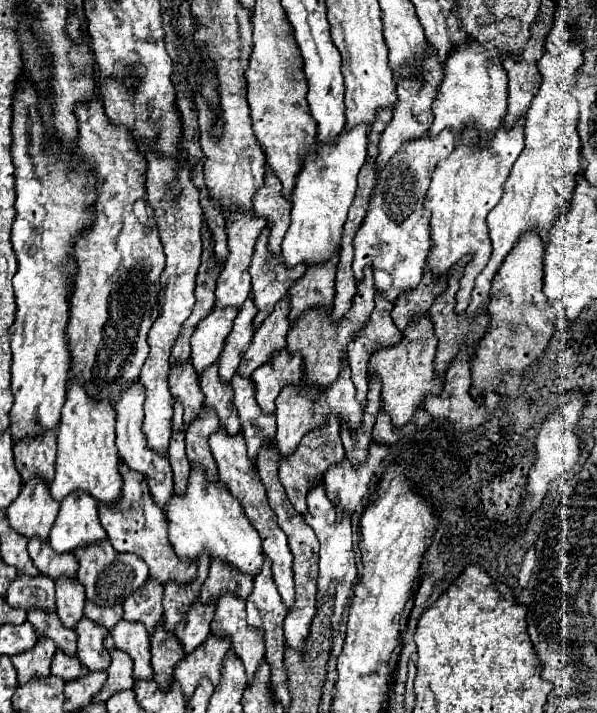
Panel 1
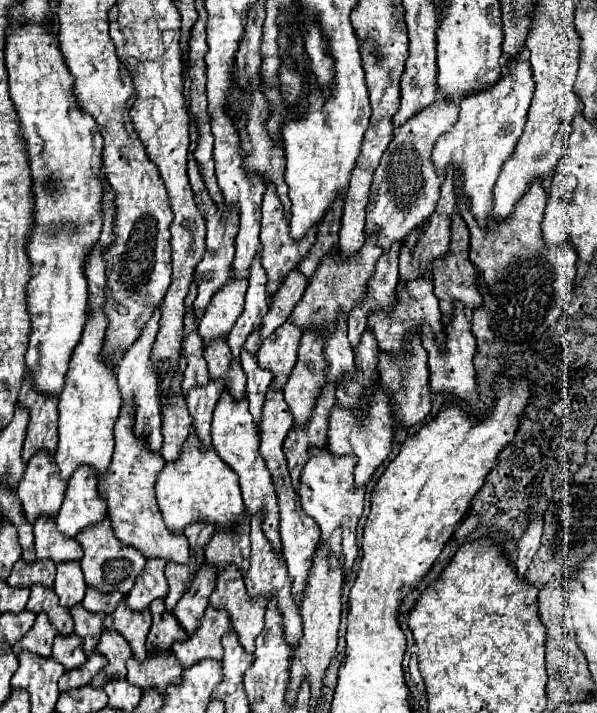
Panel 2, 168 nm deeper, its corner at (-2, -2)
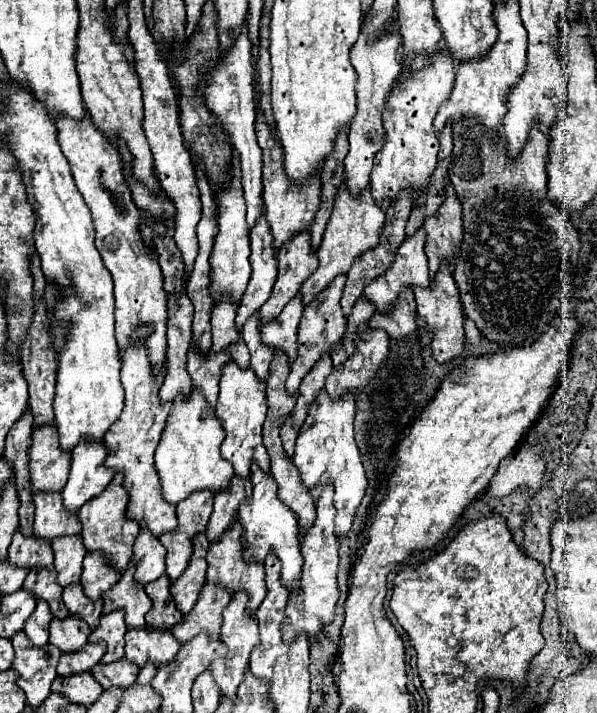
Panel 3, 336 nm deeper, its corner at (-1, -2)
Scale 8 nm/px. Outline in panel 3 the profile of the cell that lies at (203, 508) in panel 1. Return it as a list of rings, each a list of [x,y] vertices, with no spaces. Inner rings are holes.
[[[193,387],[187,401],[177,399],[177,403],[173,403],[165,431],[161,435],[161,443],[155,451],[155,465],[161,477],[165,501],[177,505],[193,491],[209,489],[217,493],[229,487],[229,481],[235,471],[229,461],[221,459],[221,439],[225,439],[225,429],[221,427],[221,421],[217,419],[215,411],[205,403],[205,395],[201,395],[201,391]]]

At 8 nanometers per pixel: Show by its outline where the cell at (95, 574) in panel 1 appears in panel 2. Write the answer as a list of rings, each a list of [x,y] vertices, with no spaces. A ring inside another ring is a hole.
[[[104,519],[96,527],[88,527],[86,531],[78,533],[76,541],[84,549],[84,557],[82,557],[80,565],[82,565],[82,571],[84,571],[86,585],[96,589],[96,591],[106,591],[106,593],[122,591],[122,595],[128,595],[128,591],[136,583],[136,577],[144,571],[144,565],[146,565],[144,555],[140,551],[136,551],[134,547],[118,543],[118,539],[112,533],[108,519]]]

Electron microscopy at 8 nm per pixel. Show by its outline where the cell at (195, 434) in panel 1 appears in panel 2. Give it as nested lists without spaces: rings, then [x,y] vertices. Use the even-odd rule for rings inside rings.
[[[210,381],[204,387],[194,387],[186,395],[188,411],[192,417],[192,431],[200,439],[204,447],[212,447],[210,441],[210,423],[212,423],[212,411],[224,391],[222,381]]]

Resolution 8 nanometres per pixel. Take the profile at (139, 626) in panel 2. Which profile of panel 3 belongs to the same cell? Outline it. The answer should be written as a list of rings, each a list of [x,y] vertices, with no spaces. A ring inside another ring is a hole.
[[[133,559],[125,569],[125,575],[103,595],[103,611],[123,609],[127,627],[145,627],[145,613],[151,609],[151,599],[139,583],[133,579]]]

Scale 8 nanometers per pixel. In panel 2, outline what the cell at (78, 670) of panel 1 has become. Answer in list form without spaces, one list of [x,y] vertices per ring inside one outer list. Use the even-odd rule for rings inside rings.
[[[58,635],[58,637],[54,639],[52,657],[54,657],[58,663],[62,663],[68,671],[80,667],[82,663],[86,663],[86,655],[82,653],[82,641],[78,639],[78,635],[70,635],[70,637]]]

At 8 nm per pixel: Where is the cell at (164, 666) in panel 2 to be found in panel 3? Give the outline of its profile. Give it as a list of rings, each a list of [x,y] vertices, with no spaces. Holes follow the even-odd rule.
[[[147,627],[141,629],[127,629],[125,635],[125,657],[139,667],[143,667],[147,661],[153,661],[155,665],[169,663],[173,655],[177,655],[181,643],[173,639],[171,631],[149,631]]]

